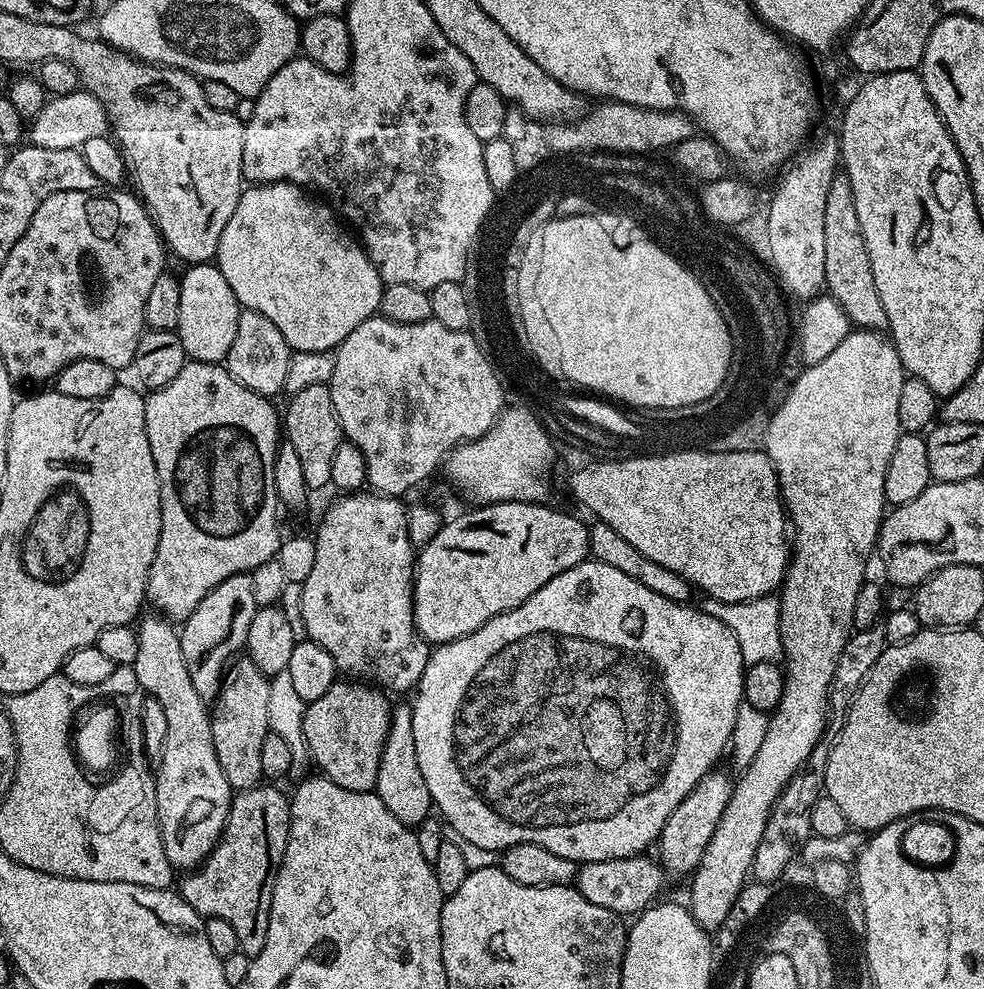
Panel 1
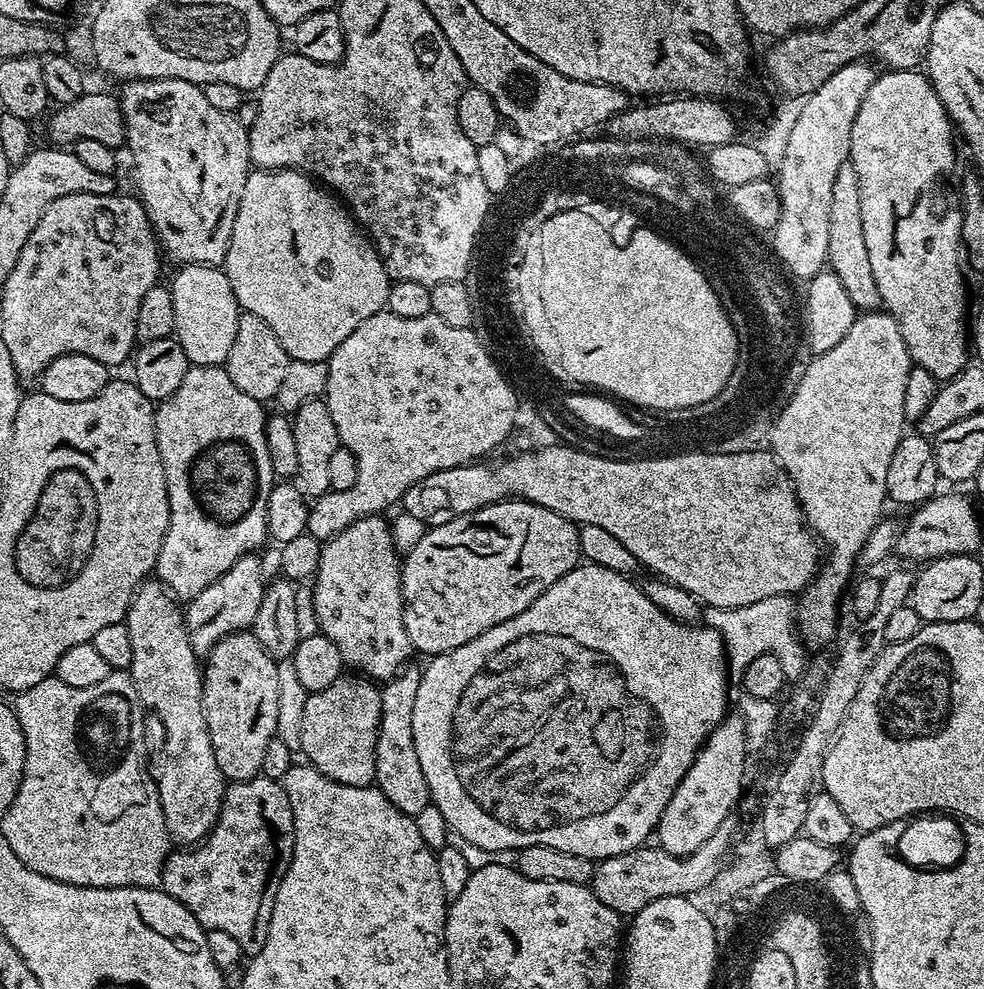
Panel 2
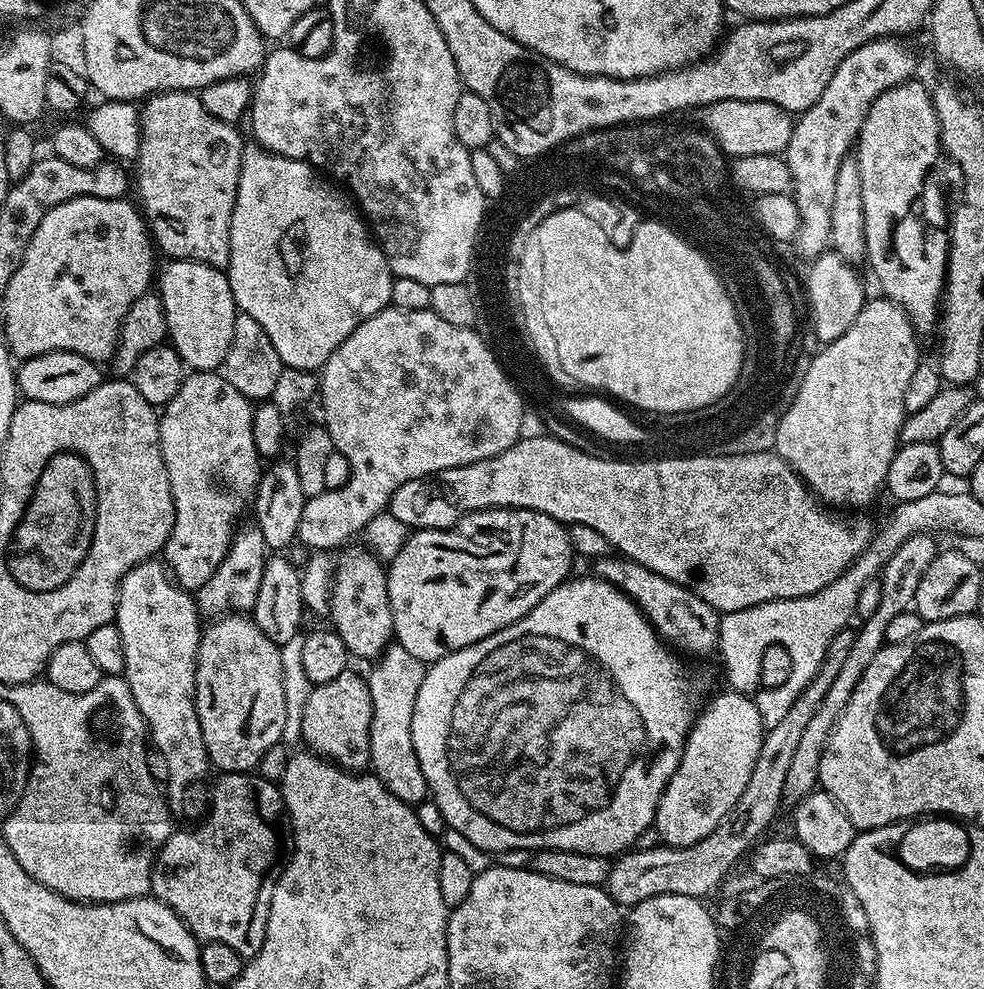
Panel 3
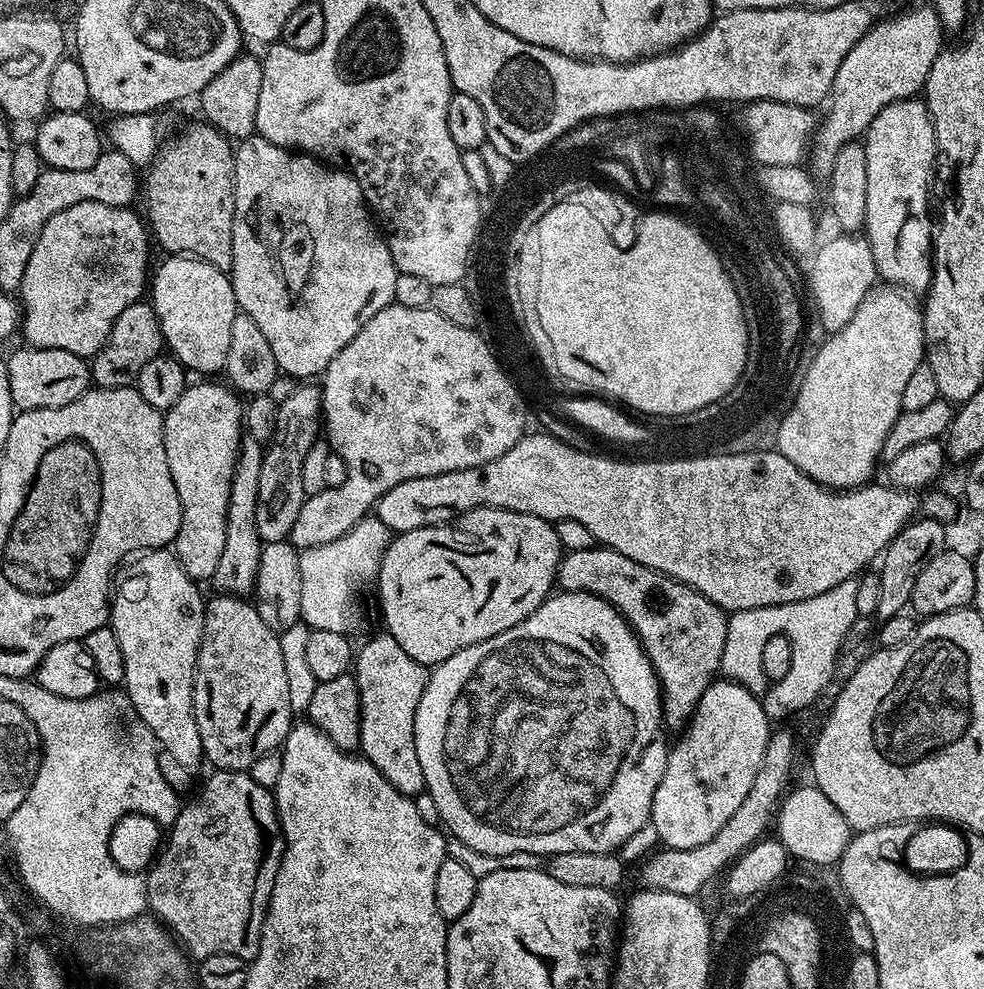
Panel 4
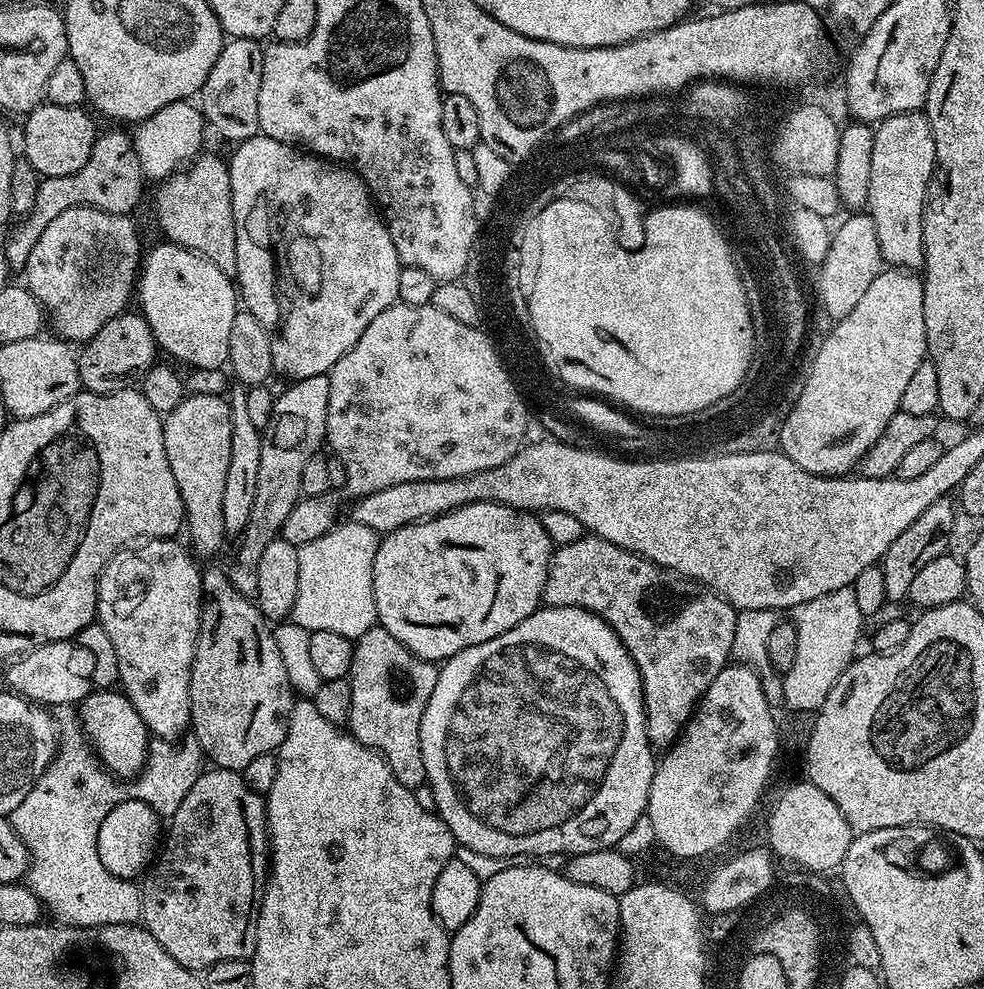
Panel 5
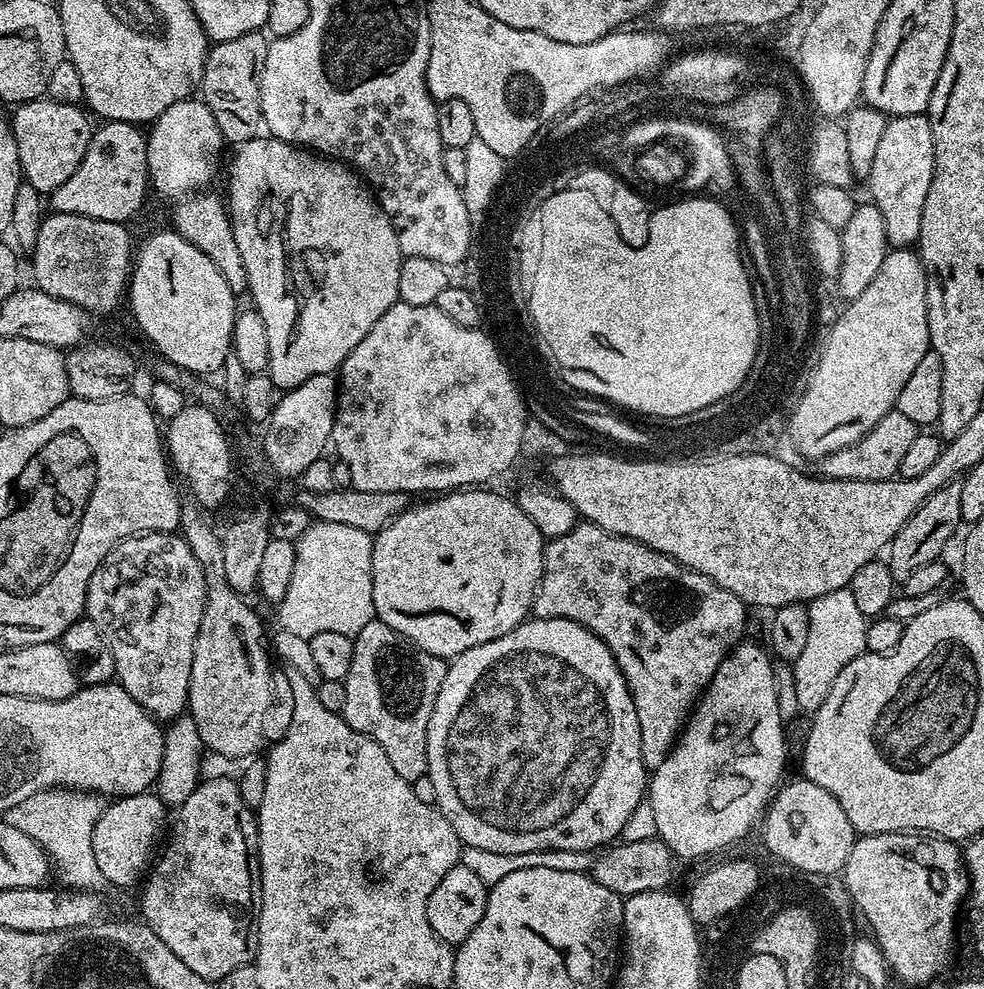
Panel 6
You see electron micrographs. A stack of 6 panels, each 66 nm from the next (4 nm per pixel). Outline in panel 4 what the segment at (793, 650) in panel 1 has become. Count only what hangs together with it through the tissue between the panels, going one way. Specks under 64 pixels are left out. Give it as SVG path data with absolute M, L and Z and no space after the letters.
M895 286L873 288L869 296L862 302L862 306L858 306L854 318L850 318L850 322L846 322L846 326L842 326L842 330L831 333L827 337L828 341L817 350L812 365L805 370L804 380L799 381L800 389L796 395L796 401L788 407L782 426L778 430L776 448L786 458L790 458L790 462L794 462L794 466L798 466L798 470L802 470L811 480L817 480L820 484L837 490L847 490L862 488L873 479L872 471L876 468L876 459L878 461L881 459L886 434L890 434L890 426L894 426L894 422L902 411L902 390L910 379L910 374L914 374L914 370L918 370L918 366L925 363L926 360L924 355L924 314L921 305L917 301L915 304L912 300L915 299L909 298Z

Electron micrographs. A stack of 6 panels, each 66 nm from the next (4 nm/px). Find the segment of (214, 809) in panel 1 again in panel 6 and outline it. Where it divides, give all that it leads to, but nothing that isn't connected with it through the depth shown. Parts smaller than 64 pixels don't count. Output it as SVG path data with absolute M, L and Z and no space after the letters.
M145 532L121 540L90 578L87 619L100 627L108 649L114 654L115 679L158 721L171 722L188 706L190 666L204 609L204 575L198 558L183 536L171 532Z

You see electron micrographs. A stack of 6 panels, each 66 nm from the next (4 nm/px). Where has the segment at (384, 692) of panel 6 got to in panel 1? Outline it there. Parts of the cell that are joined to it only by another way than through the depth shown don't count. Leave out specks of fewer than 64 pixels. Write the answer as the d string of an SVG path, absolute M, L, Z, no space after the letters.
M397 703L393 707L386 742L382 746L382 762L378 762L378 782L374 791L378 798L382 798L382 806L386 806L386 810L390 810L390 814L394 814L394 818L403 824L418 825L429 819L433 811L432 795L430 790L426 790L426 778L422 778L422 770L418 770L411 703Z

